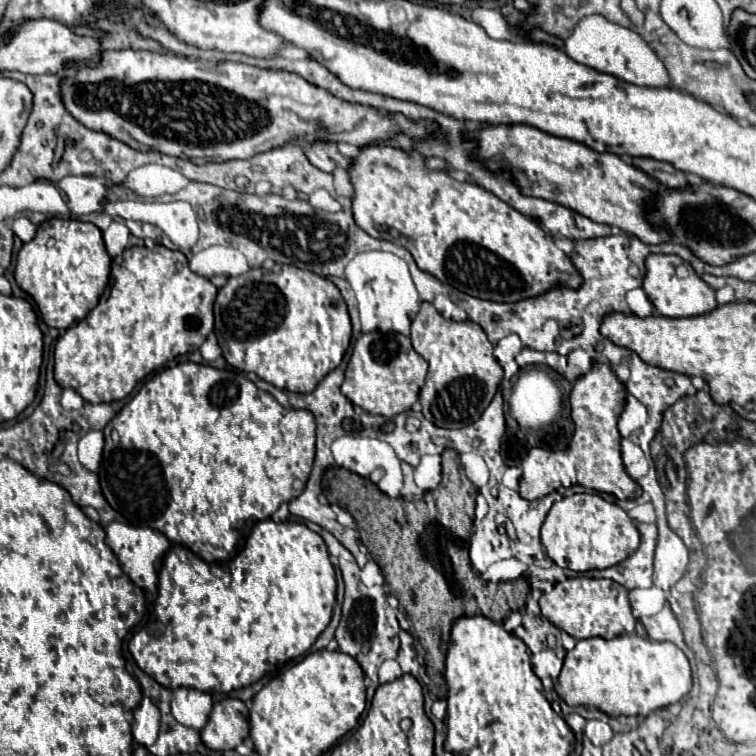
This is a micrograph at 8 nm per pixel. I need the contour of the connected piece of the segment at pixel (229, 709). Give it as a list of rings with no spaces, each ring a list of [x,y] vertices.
[[[226,697],[214,705],[206,727],[200,731],[204,745],[216,751],[236,749],[250,731],[248,709],[240,699]]]

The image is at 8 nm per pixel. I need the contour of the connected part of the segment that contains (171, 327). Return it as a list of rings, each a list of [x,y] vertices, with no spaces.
[[[134,245],[112,259],[110,281],[112,283],[100,297],[100,303],[86,319],[66,329],[54,349],[56,383],[62,389],[74,389],[88,403],[110,403],[128,397],[138,381],[178,355],[198,349],[214,329],[213,305],[218,289],[208,279],[192,273],[188,259],[180,251],[166,249],[164,245],[154,245],[152,249]]]

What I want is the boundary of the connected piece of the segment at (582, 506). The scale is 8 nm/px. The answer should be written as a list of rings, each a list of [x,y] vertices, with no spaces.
[[[576,493],[556,501],[548,511],[542,525],[542,545],[556,565],[584,573],[624,561],[640,545],[640,533],[634,521],[618,505],[604,501],[596,493]]]

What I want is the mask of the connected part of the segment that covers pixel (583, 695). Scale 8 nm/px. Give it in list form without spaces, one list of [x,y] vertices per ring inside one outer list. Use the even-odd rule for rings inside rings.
[[[638,635],[614,639],[590,637],[576,643],[564,657],[556,693],[568,705],[590,705],[608,717],[642,715],[678,703],[692,687],[692,671],[686,655],[674,643],[658,643]]]

